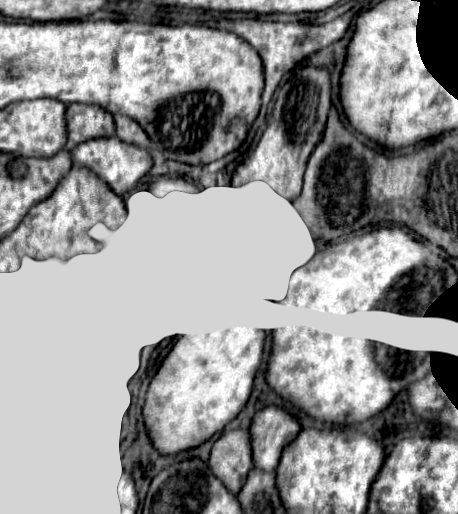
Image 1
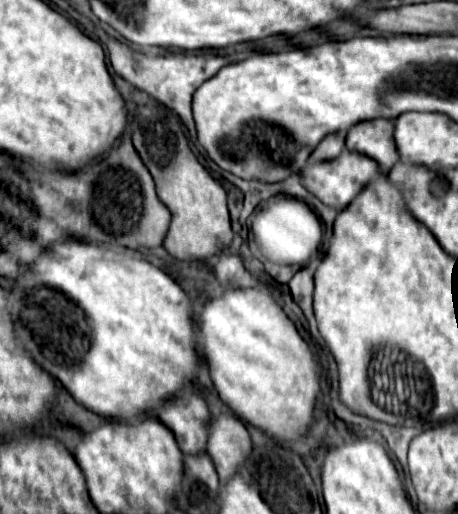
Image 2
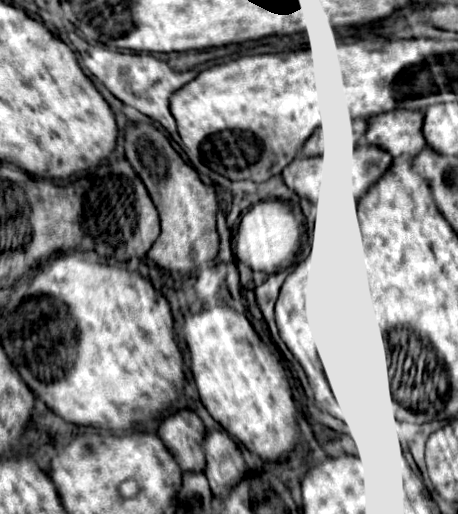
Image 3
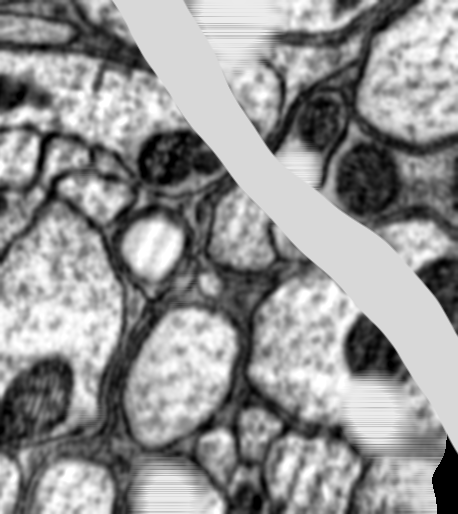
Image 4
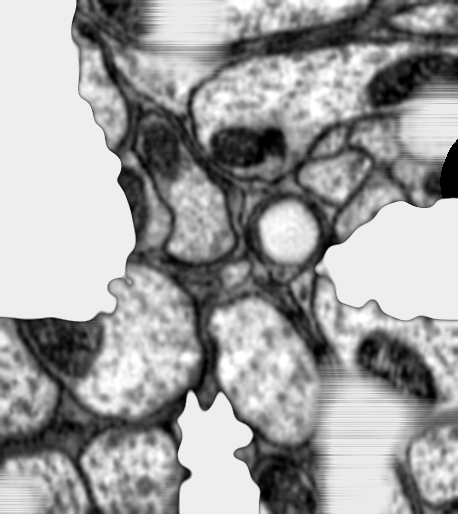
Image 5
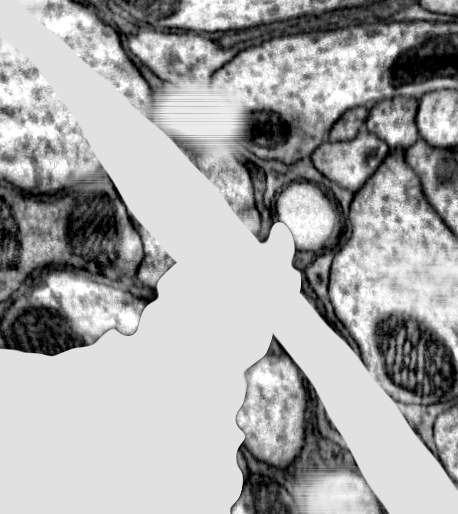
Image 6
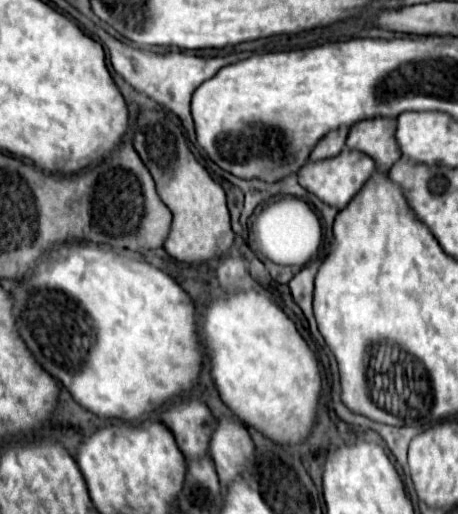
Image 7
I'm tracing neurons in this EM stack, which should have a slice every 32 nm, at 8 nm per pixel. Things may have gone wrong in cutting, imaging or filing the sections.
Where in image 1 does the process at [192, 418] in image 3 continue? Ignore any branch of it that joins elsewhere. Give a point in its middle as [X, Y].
[271, 429]

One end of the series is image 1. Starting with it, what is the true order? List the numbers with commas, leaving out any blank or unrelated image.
1, 4, 2, 7, 5, 6, 3

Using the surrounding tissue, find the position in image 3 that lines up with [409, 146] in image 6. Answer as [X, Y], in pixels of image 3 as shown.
[415, 156]

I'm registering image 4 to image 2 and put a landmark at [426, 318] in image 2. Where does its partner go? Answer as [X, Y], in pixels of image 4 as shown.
[20, 326]

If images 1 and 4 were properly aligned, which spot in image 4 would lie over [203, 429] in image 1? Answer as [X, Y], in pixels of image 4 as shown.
[187, 420]

